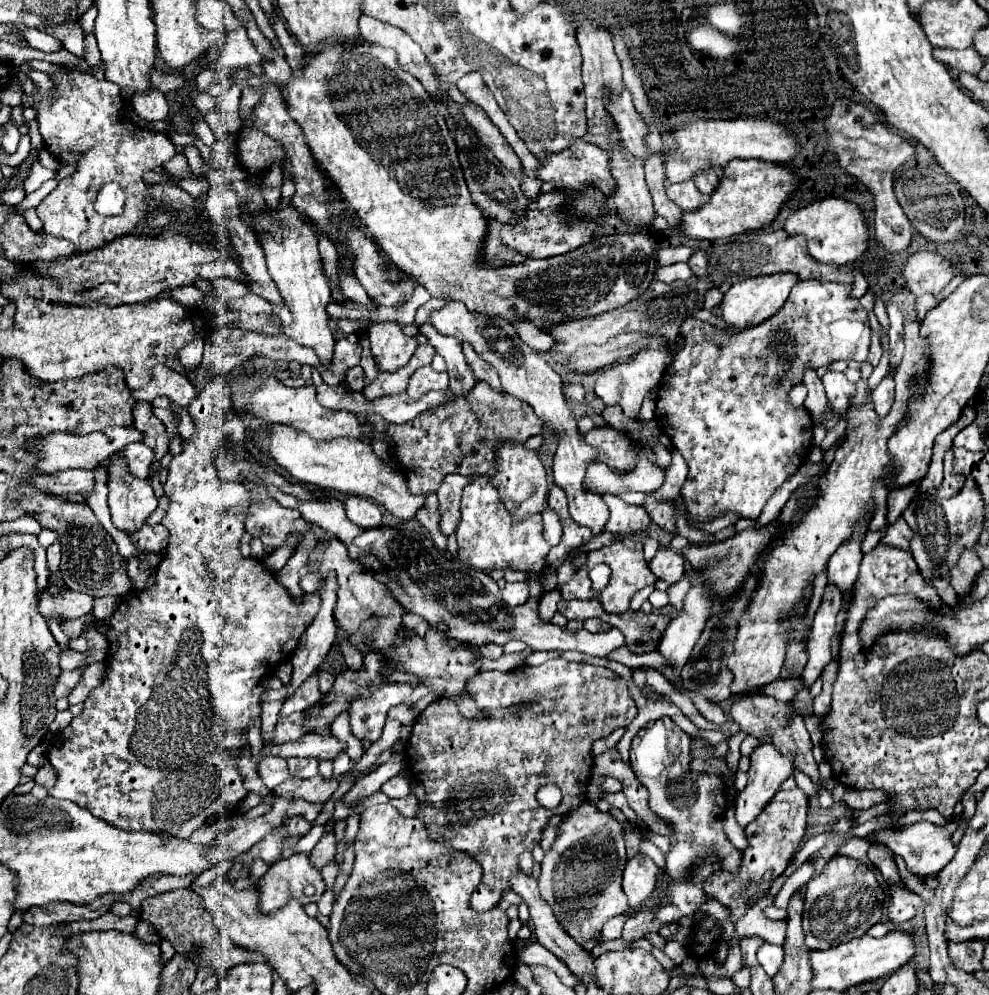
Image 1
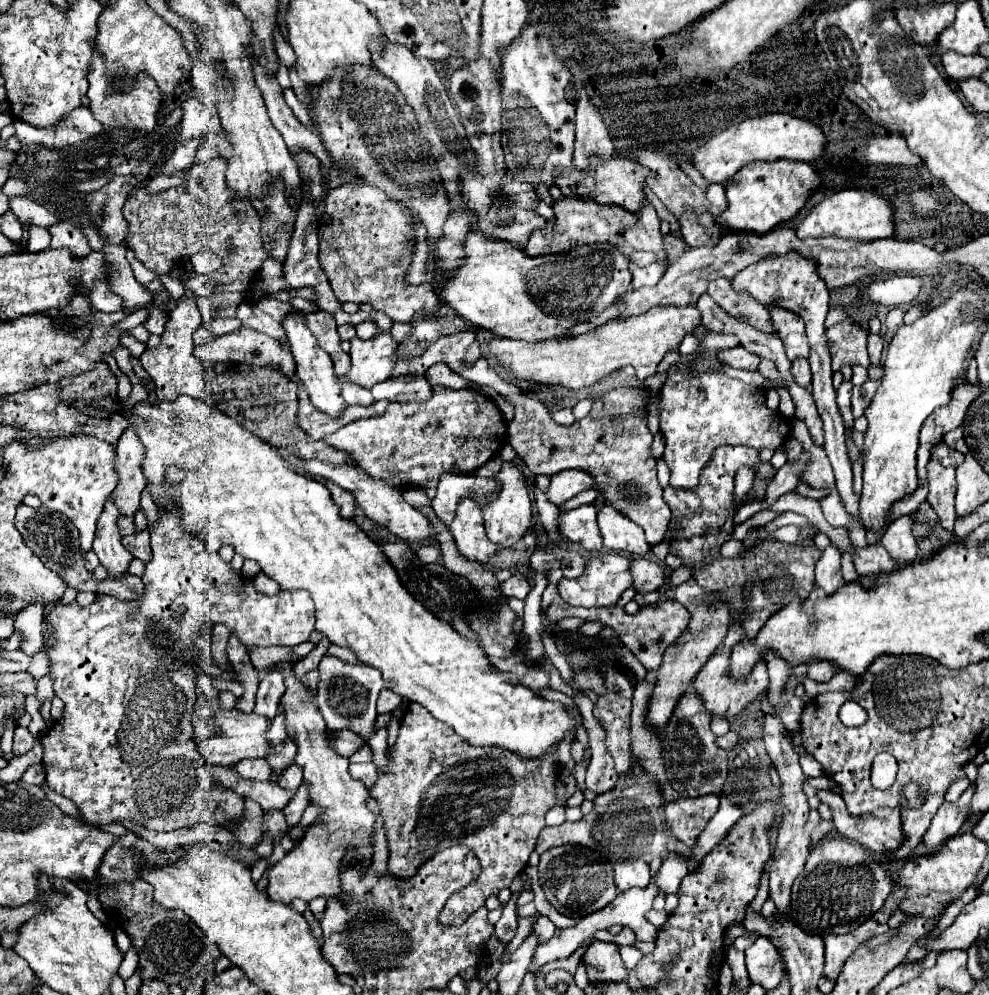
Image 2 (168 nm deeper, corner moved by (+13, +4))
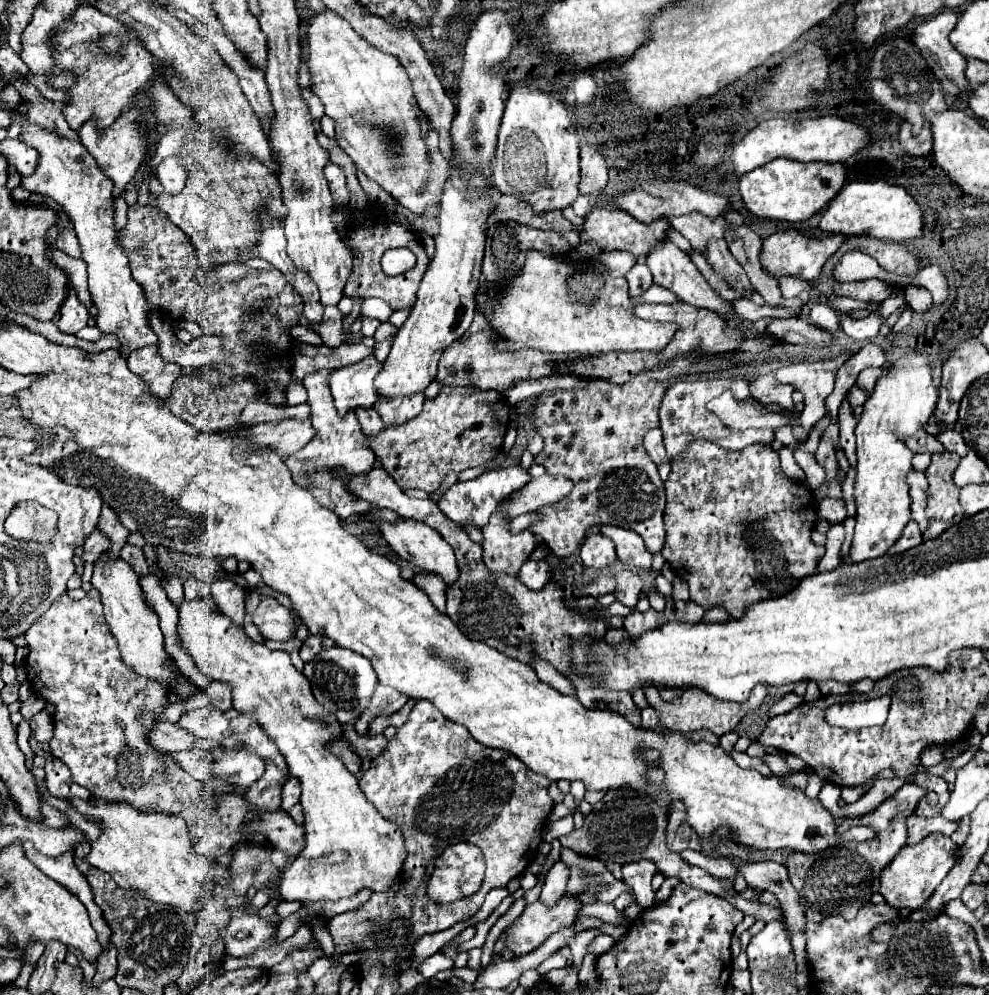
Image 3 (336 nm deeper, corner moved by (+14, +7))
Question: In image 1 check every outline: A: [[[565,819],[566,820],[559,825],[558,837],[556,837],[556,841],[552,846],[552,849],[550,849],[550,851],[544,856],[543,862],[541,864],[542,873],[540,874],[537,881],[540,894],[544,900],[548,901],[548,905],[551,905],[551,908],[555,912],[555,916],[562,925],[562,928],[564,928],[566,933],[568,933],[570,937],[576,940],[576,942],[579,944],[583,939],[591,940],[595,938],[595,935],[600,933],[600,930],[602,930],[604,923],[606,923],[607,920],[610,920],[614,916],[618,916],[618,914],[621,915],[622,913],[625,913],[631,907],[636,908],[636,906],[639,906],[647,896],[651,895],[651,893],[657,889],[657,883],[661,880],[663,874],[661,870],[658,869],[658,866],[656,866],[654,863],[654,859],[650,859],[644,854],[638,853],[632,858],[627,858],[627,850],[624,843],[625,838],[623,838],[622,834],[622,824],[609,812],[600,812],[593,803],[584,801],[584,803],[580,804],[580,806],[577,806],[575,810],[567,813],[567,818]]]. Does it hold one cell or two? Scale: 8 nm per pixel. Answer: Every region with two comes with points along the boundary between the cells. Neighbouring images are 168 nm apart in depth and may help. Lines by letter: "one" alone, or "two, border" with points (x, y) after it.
A: two, border (627, 858), (623, 867), (621, 887), (631, 906)

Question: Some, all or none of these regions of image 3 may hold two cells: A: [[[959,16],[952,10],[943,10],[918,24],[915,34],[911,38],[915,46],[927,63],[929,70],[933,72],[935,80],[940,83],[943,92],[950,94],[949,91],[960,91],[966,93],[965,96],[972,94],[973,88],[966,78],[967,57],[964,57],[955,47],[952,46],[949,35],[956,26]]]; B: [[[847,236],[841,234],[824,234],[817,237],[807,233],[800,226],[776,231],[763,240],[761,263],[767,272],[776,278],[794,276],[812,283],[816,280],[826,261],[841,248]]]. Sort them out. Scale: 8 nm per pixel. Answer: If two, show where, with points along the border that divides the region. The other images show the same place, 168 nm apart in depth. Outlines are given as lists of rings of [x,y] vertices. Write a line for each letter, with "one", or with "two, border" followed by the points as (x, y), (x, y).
A: one
B: one

